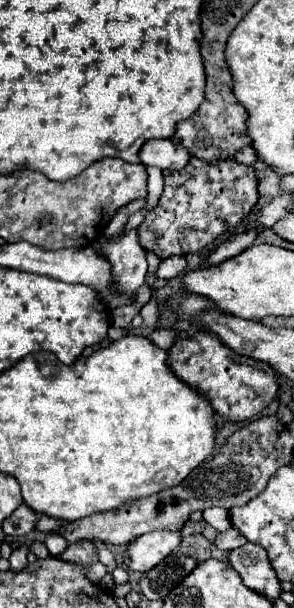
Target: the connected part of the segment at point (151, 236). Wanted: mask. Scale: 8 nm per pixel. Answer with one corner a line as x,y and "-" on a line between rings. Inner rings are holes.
191,158
183,170
165,170
165,188
153,210
147,212
137,228
139,244
155,252
161,260
169,256
189,256
207,250
221,234
237,230
257,208
259,178
251,166
235,160
207,164

